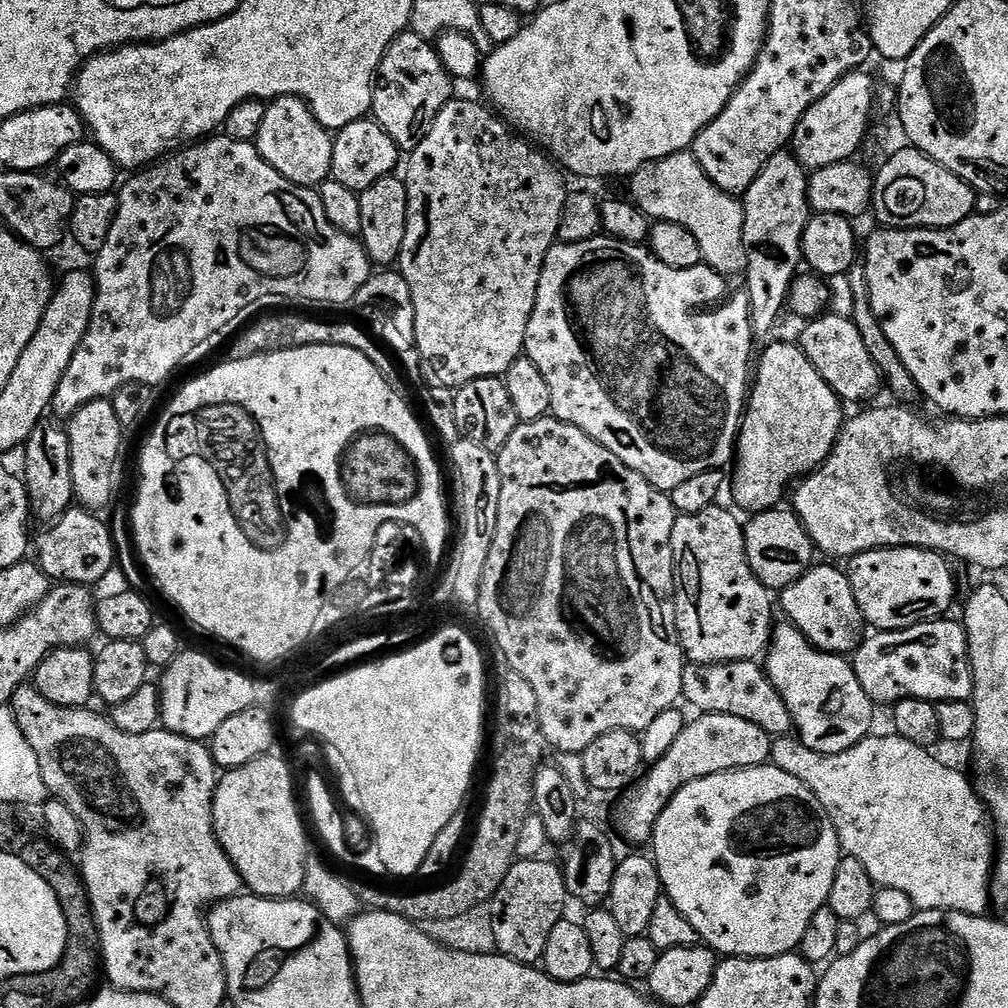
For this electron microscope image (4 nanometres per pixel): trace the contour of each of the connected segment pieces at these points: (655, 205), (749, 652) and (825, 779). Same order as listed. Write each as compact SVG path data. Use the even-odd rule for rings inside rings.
M691 151L670 154L642 166L630 177L631 199L653 222L665 220L686 226L700 247L703 263L725 278L733 278L748 266L744 245L744 206L733 193L723 192L702 170Z
M713 506L702 510L698 514L689 516L677 515L674 534L672 535L672 549L676 559L676 629L680 635L680 644L684 648L684 655L694 664L729 664L730 662L742 662L743 660L759 661L768 651L768 645L774 631L774 619L772 620L772 604L774 608L773 593L754 574L754 570L748 561L746 554L746 542L744 541L744 524L735 516L735 511L727 512L721 506Z
M869 734L862 742L850 746L850 750L842 750L842 754L818 754L807 748L799 738L781 736L772 741L772 754L770 762L778 770L786 770L786 774L794 774L798 782L802 782L822 802L822 810L834 822L834 830L840 839L840 846L844 856L853 856L866 866L866 874L870 874L872 883L877 888L889 888L890 890L903 890L910 897L910 902L918 910L929 912L930 910L942 910L943 912L961 912L971 916L985 915L990 908L990 889L992 887L992 869L996 863L996 833L992 826L992 817L988 814L988 807L976 793L973 781L968 780L956 768L943 764L929 749L922 746L914 746L914 742L906 742L906 738L895 734L889 736L876 736Z

